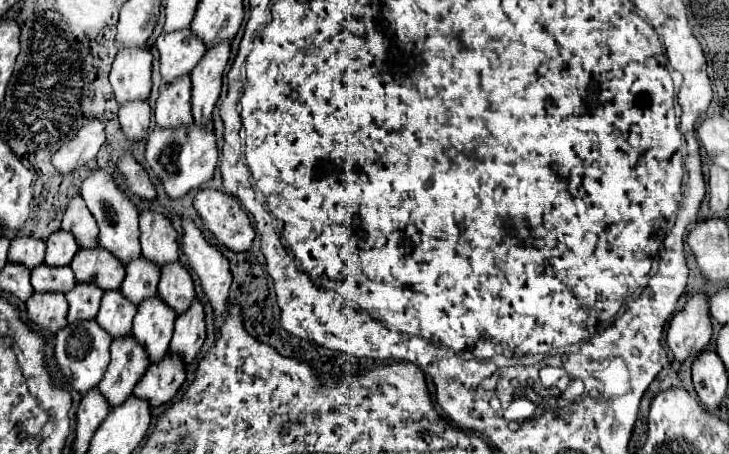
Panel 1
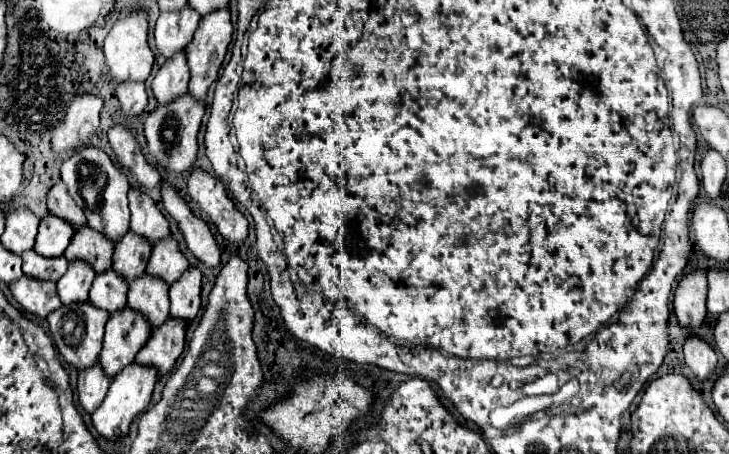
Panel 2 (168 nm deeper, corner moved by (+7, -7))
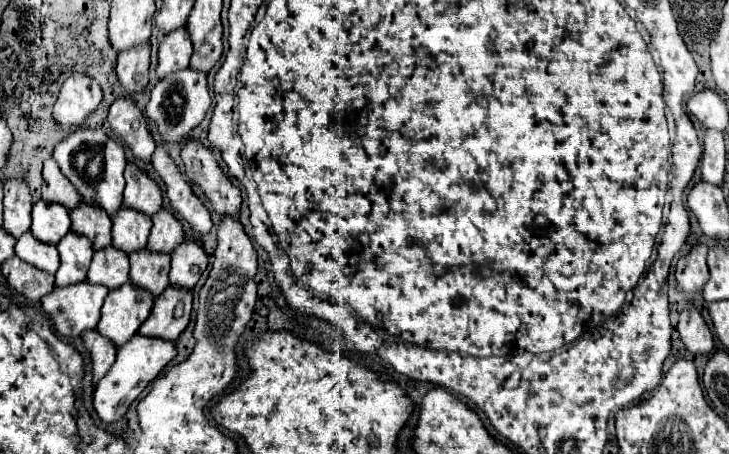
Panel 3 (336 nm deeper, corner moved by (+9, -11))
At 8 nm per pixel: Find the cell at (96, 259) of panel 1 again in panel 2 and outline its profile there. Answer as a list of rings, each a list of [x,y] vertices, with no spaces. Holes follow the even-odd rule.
[[[85,225],[75,231],[65,251],[65,259],[69,263],[73,263],[75,259],[85,259],[85,263],[89,263],[93,271],[101,275],[103,271],[109,271],[113,267],[113,243],[105,235]]]

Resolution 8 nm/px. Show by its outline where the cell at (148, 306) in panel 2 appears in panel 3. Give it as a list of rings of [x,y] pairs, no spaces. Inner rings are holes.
[[[145,247],[145,251],[133,251],[133,255],[129,255],[131,261],[131,273],[129,279],[131,283],[145,287],[153,293],[153,297],[161,295],[163,289],[169,285],[169,255],[153,255],[153,251],[149,251]]]

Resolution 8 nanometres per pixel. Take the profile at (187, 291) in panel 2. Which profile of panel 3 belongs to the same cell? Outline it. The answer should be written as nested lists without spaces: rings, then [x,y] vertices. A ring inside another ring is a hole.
[[[183,237],[181,247],[177,247],[177,251],[171,255],[169,283],[193,289],[205,267],[207,267],[207,255],[203,251],[203,245],[197,239]]]

